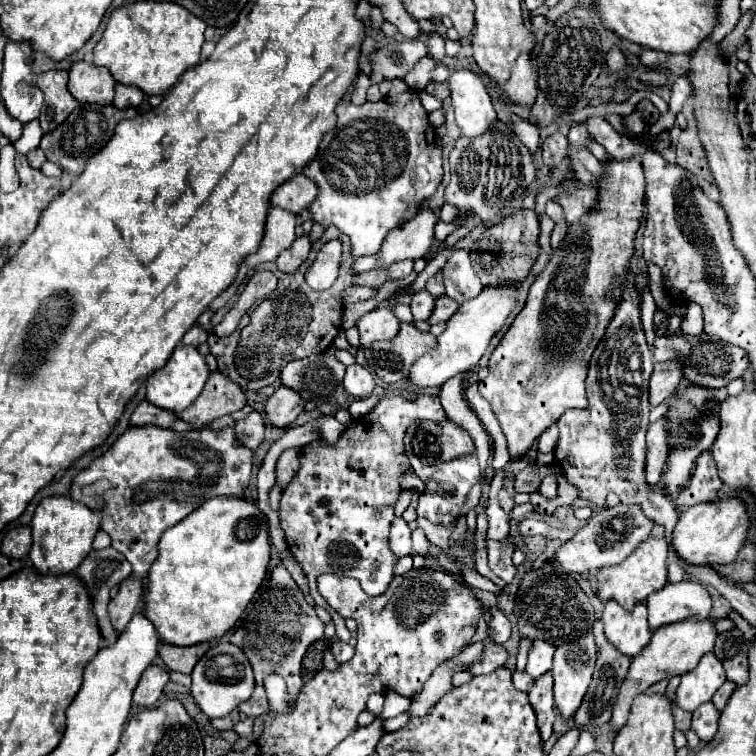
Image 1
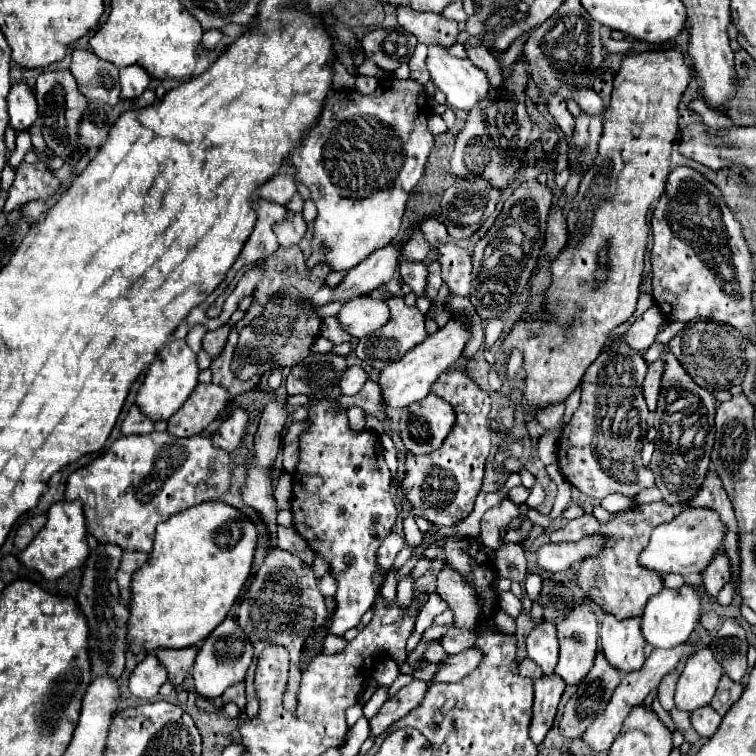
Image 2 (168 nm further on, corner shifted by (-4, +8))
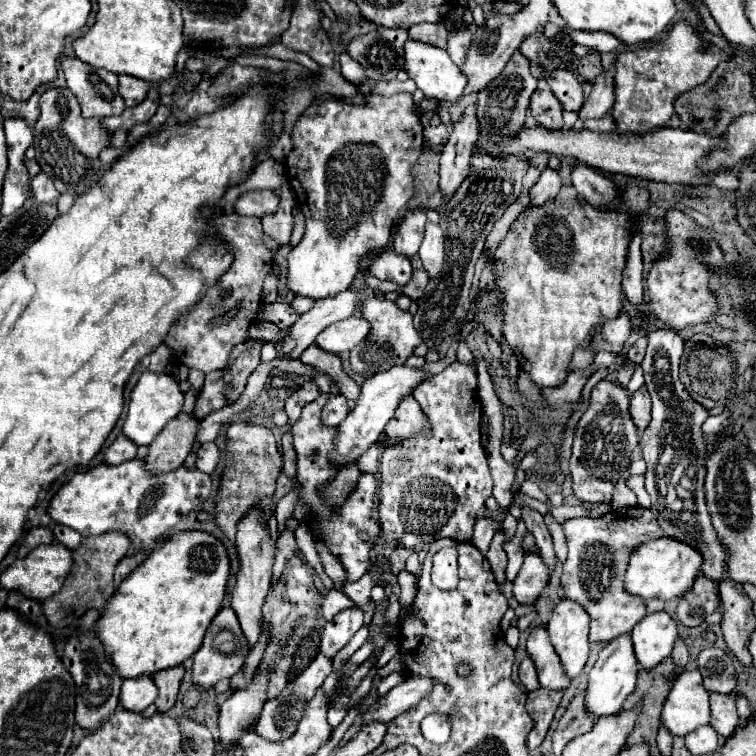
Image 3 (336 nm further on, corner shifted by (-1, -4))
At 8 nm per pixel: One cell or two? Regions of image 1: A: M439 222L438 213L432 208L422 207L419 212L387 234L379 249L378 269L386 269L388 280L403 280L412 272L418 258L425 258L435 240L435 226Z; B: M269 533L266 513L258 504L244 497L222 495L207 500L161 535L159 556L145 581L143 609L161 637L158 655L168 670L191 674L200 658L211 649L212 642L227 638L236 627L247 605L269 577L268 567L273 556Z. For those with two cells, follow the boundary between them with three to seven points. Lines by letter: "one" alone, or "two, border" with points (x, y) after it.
A: two, border (412, 261), (410, 259), (395, 260), (386, 269)
B: two, border (162, 643), (179, 645), (191, 645), (203, 641), (211, 643)

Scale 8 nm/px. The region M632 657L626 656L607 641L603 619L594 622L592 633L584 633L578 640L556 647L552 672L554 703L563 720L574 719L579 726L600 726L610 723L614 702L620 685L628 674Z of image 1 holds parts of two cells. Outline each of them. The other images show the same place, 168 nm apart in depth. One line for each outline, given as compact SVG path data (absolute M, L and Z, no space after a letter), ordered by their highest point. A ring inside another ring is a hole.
M603 619L594 622L592 634L596 642L596 665L588 692L583 697L583 703L580 704L579 710L575 712L574 721L579 726L600 726L610 723L614 702L617 701L620 685L623 685L632 659L607 641L607 636L604 636Z
M584 633L578 640L556 647L553 658L552 672L554 681L554 703L556 711L561 714L563 720L574 719L575 712L583 703L583 697L587 694L591 685L593 672L596 665L596 642L592 633Z

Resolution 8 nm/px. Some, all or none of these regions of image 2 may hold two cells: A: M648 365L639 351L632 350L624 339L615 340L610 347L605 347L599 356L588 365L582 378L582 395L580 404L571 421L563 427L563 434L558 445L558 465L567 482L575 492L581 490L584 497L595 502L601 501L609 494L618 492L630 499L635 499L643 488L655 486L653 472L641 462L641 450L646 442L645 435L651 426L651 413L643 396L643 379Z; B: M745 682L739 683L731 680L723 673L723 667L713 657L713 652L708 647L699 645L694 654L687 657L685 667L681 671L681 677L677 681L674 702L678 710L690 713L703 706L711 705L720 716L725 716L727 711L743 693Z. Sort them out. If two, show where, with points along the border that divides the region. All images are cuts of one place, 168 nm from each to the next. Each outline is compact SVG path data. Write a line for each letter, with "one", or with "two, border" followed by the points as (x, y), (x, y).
A: one
B: two, border (723, 673), (717, 682), (716, 690), (709, 702), (710, 704)

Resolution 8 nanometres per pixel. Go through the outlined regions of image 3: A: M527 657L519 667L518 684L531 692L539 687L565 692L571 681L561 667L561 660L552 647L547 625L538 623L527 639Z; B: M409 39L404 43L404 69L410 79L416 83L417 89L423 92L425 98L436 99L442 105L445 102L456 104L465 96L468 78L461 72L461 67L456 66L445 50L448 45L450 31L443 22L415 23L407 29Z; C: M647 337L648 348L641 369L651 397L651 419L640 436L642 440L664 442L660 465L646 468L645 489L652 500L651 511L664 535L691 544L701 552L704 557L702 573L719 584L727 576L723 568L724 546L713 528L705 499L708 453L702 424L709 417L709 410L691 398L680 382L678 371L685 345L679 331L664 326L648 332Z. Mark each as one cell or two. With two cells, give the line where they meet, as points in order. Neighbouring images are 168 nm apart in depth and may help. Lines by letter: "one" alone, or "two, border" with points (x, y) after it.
A: two, border (527, 657), (535, 668), (540, 686)
B: two, border (409, 39), (429, 43), (444, 49)
C: one

